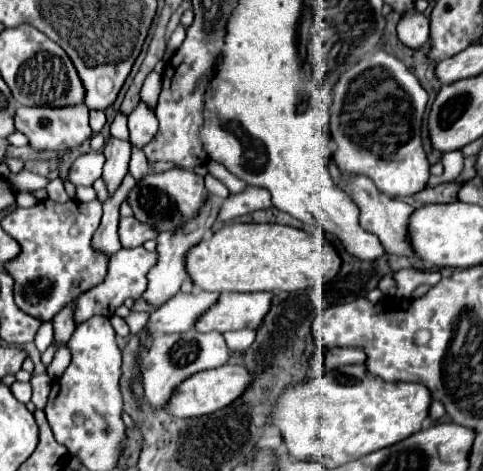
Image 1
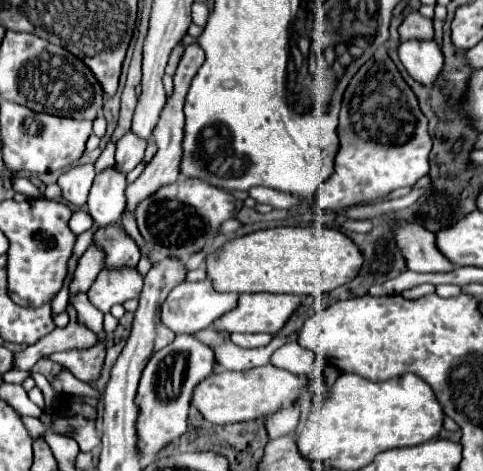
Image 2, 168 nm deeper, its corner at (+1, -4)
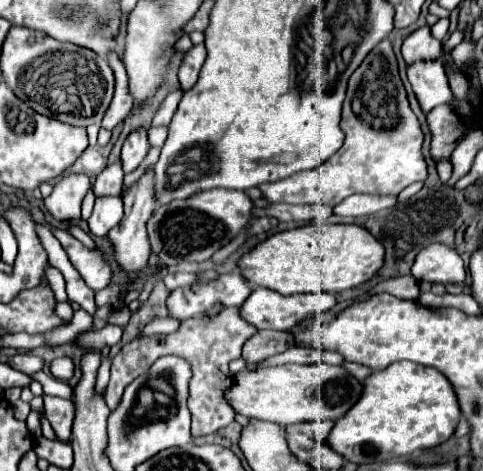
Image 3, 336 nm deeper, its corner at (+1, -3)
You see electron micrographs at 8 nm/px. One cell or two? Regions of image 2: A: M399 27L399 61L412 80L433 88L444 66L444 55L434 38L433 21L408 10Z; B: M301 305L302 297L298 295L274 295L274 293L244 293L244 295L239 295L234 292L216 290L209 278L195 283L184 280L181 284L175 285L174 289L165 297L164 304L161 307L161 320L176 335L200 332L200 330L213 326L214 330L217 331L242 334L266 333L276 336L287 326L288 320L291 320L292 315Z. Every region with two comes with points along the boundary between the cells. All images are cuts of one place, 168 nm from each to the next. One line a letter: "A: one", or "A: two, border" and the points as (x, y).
A: two, border (432, 40), (413, 39), (401, 42)
B: two, border (239, 295), (237, 304), (220, 316), (213, 325)

